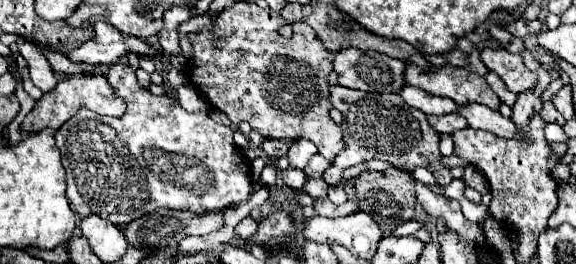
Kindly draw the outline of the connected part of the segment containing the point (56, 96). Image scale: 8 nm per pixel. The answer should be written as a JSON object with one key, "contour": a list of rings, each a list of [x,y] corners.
{"contour":[[[79,73],[79,75],[71,75],[71,77],[65,77],[61,79],[53,91],[49,93],[43,93],[41,99],[37,99],[35,107],[27,113],[21,129],[33,133],[33,131],[41,131],[45,127],[51,127],[51,129],[59,129],[67,119],[71,119],[79,105],[87,105],[91,111],[99,113],[99,115],[113,115],[113,117],[119,117],[123,115],[125,111],[125,101],[115,95],[115,89],[107,83],[107,77],[105,75],[87,75],[87,73]]]}

